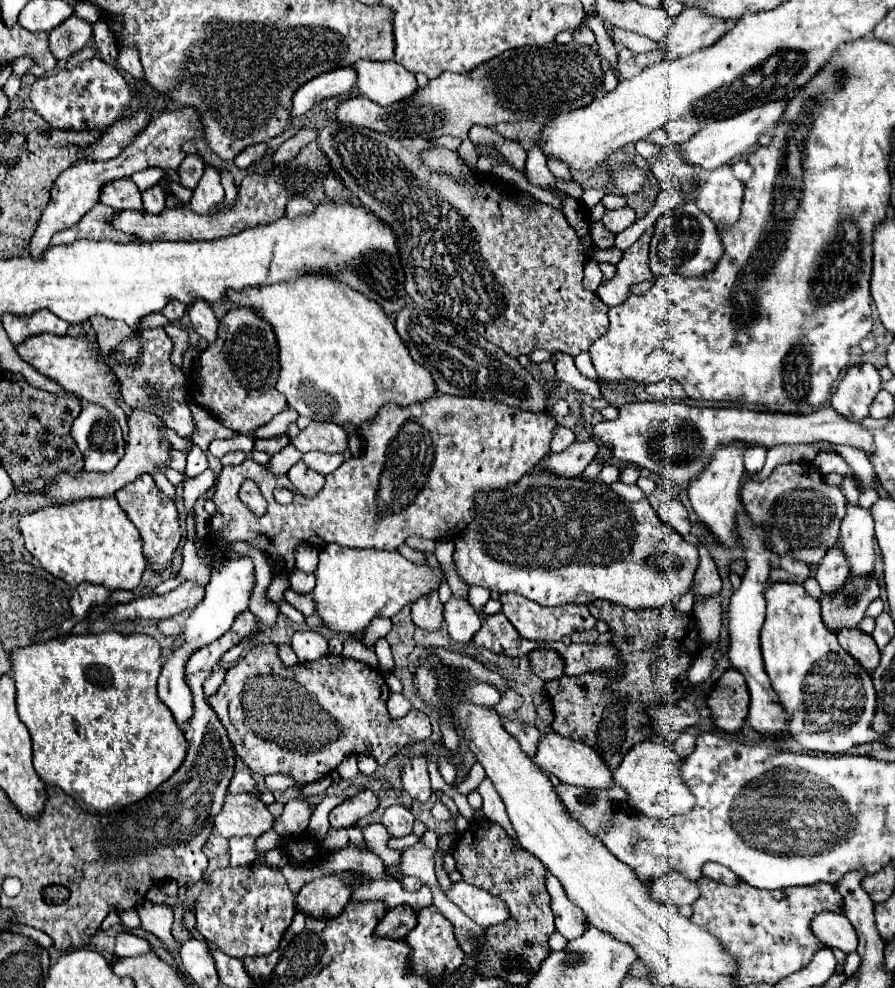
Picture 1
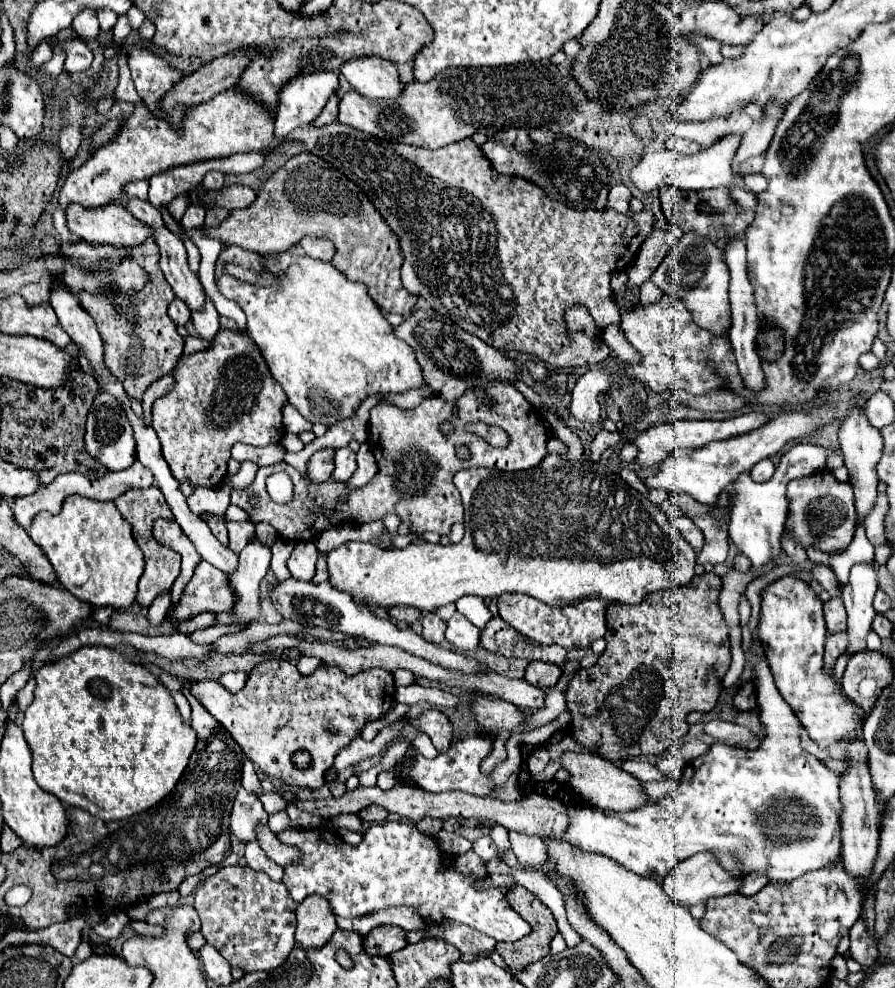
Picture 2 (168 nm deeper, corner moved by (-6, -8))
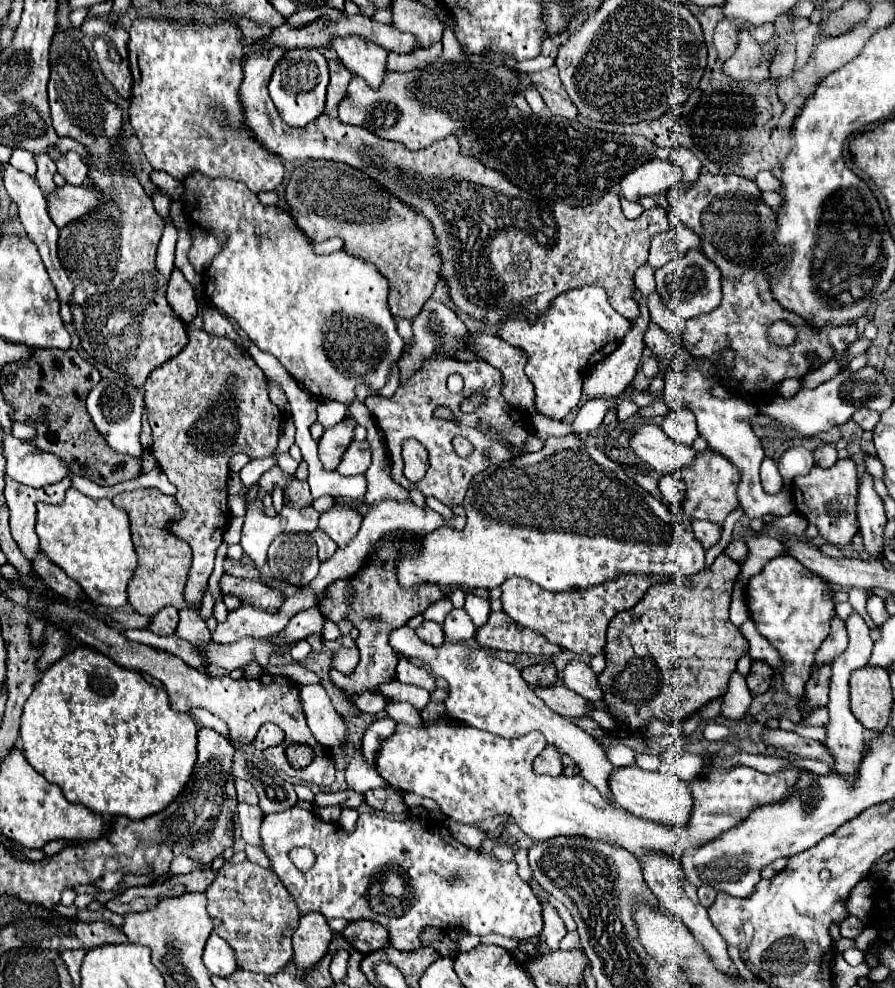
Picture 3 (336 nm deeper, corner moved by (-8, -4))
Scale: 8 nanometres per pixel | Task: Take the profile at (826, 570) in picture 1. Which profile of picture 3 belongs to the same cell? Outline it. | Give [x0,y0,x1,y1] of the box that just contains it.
[812,618,848,670]

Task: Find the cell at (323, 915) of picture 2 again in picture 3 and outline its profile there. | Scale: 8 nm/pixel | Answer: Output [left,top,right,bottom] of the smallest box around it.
[294,914,334,970]

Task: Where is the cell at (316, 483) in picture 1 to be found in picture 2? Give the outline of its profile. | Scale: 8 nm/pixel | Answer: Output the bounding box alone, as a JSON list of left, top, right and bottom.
[306,448,334,484]

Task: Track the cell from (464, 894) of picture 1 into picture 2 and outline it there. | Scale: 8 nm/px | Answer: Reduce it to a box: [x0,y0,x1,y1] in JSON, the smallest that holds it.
[276,820,532,942]

